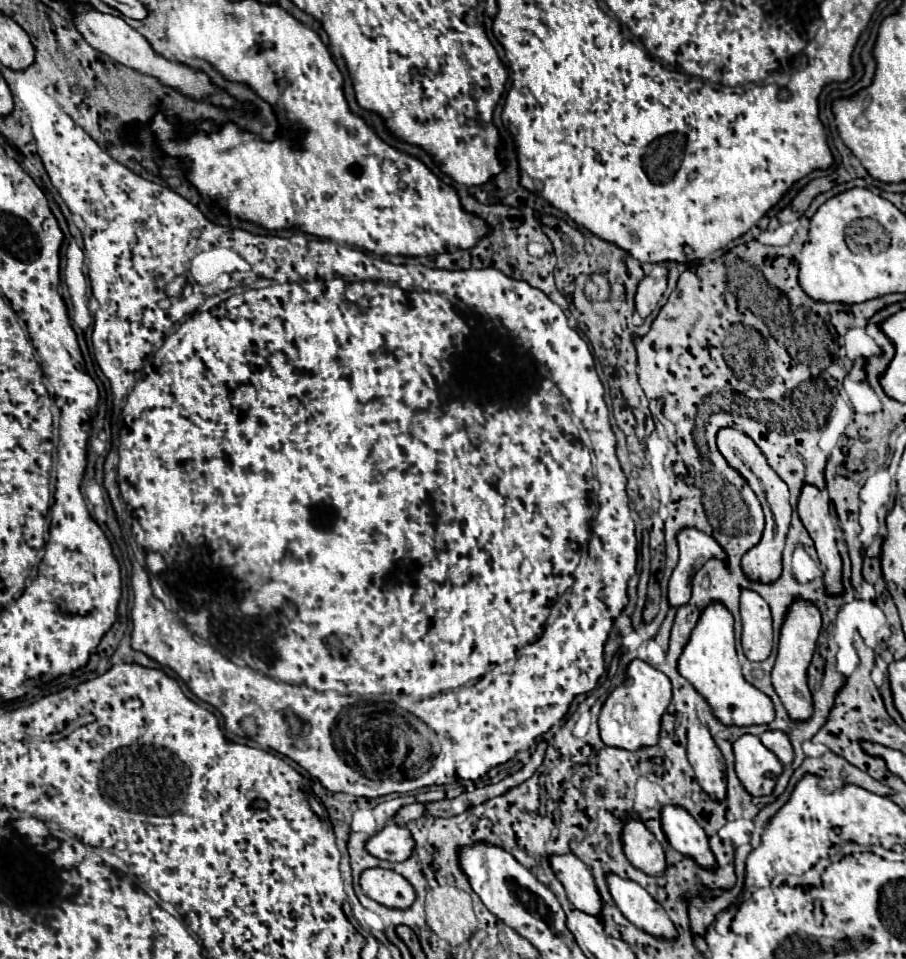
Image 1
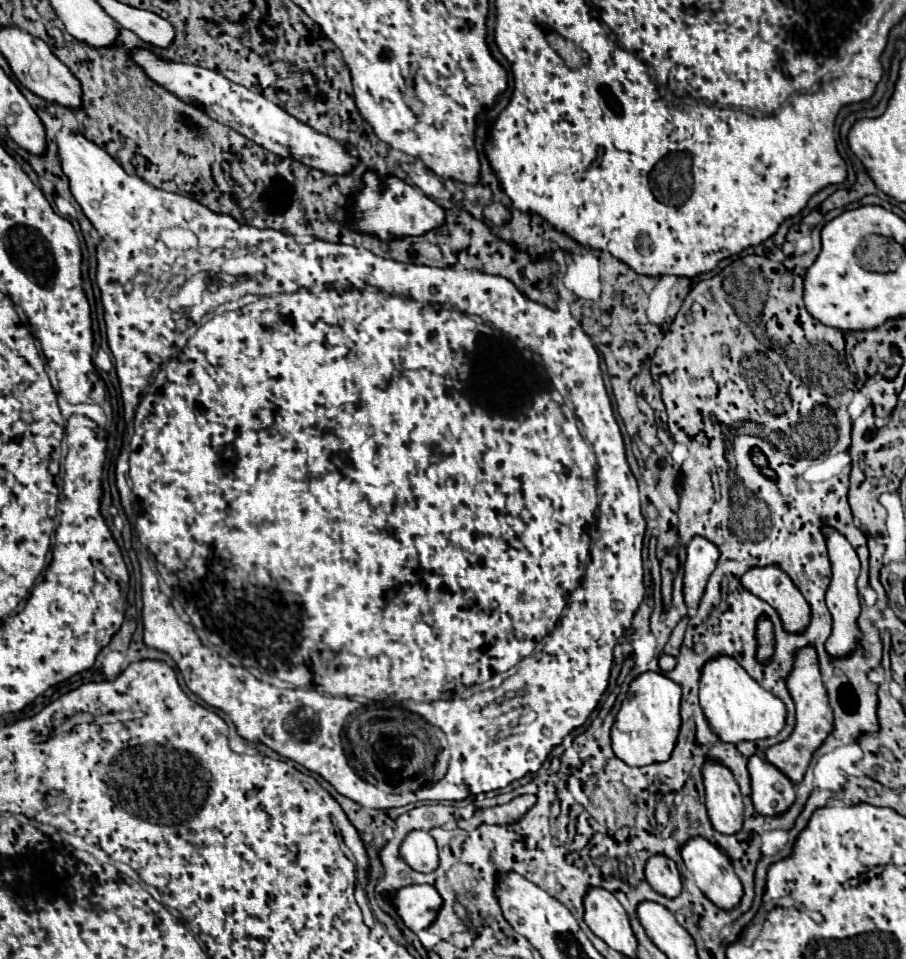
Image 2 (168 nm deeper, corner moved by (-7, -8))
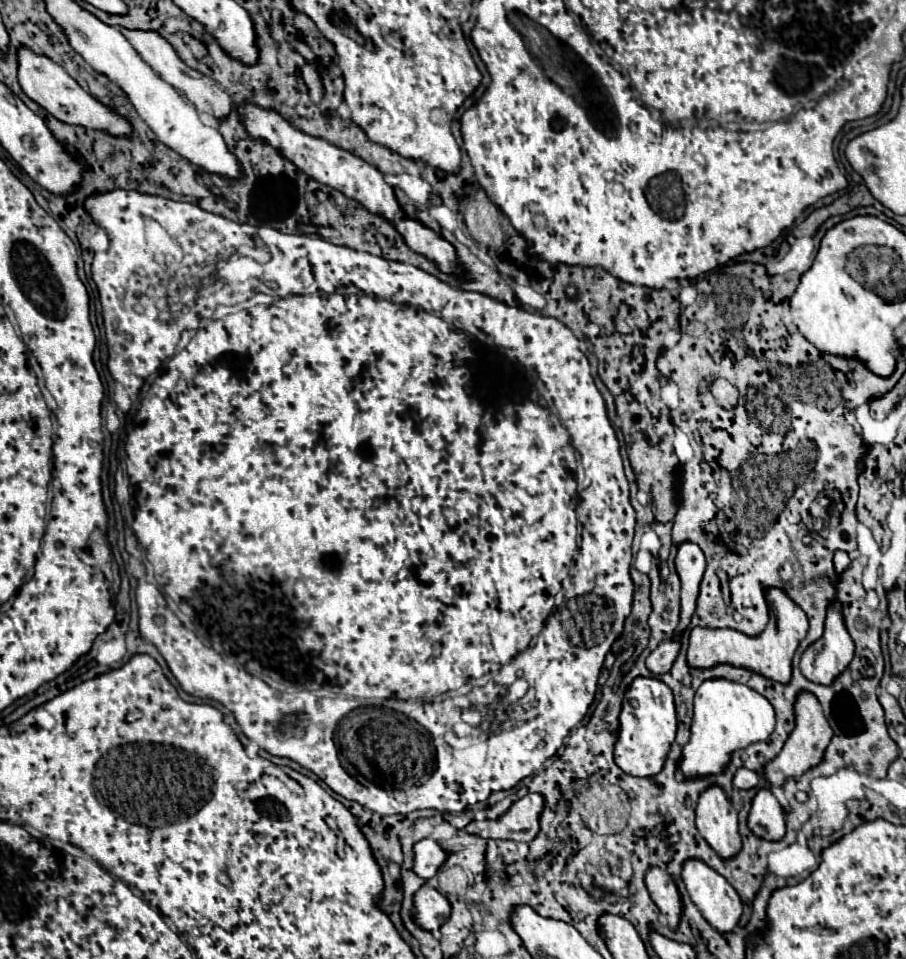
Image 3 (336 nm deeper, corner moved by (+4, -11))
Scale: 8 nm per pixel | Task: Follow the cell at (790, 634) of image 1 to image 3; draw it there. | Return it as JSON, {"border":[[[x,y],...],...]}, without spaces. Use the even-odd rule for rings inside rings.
{"border":[[[799,691],[795,705],[793,705],[793,711],[795,711],[795,729],[787,737],[781,753],[777,757],[773,757],[771,761],[767,761],[763,771],[761,771],[761,775],[769,787],[783,787],[787,779],[799,777],[809,767],[815,767],[821,761],[821,755],[823,755],[829,739],[833,737],[833,731],[831,731],[825,715],[821,711],[821,703],[817,701],[817,697],[813,693]]]}

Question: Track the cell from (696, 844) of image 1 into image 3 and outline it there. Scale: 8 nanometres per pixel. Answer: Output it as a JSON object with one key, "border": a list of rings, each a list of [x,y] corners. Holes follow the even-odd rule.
{"border":[[[687,859],[683,863],[683,873],[681,879],[689,891],[691,901],[697,905],[697,909],[701,911],[701,915],[713,925],[717,927],[717,931],[733,931],[733,927],[737,925],[743,905],[741,899],[737,895],[737,891],[729,885],[729,881],[719,875],[717,871],[713,871],[709,865],[705,865],[701,859]]]}

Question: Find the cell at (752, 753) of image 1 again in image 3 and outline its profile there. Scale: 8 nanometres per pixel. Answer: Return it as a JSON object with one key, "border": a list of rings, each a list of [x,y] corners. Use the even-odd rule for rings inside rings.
{"border":[[[761,787],[751,801],[749,829],[757,837],[767,841],[777,841],[785,835],[783,807],[779,805],[777,797],[767,787]]]}

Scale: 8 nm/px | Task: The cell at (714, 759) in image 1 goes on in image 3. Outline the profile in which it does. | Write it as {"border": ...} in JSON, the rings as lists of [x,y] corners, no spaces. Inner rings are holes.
{"border":[[[719,785],[707,787],[697,801],[697,829],[701,837],[721,855],[729,857],[741,849],[737,833],[737,811]]]}

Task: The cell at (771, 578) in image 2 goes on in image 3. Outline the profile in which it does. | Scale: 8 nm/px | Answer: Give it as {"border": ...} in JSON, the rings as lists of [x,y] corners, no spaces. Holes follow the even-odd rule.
{"border":[[[777,587],[765,589],[765,601],[769,605],[769,623],[765,631],[757,637],[749,637],[729,628],[693,627],[689,631],[689,651],[687,651],[689,665],[705,669],[717,663],[731,663],[737,667],[749,667],[751,671],[761,671],[761,675],[773,681],[787,683],[791,679],[793,653],[807,635],[807,615],[797,603],[793,603],[793,599],[783,589]]]}

